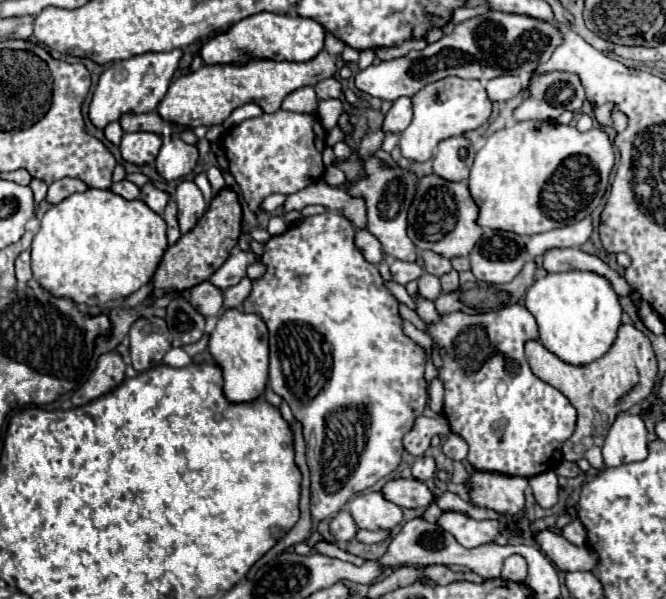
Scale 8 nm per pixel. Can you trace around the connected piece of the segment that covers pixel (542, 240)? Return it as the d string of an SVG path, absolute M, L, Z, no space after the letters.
M584 218L582 222L576 222L572 226L564 226L558 230L530 236L528 244L526 244L526 252L534 258L534 256L542 256L544 250L582 246L590 234L592 234L592 222L590 222L590 218Z

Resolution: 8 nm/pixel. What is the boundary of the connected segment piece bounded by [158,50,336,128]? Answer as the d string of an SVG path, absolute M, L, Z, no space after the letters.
M326 50L308 62L252 60L244 66L202 66L198 72L186 74L170 84L164 100L158 104L158 114L168 122L190 128L220 126L236 108L248 102L258 104L264 112L276 112L290 92L302 86L316 86L320 80L332 78L334 72L336 64Z

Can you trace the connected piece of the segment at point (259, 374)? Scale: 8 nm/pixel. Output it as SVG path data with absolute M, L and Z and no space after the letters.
M224 310L220 314L220 318L218 318L216 330L210 336L208 350L210 350L212 358L214 358L214 362L220 366L222 374L224 374L224 396L232 404L254 402L254 400L264 396L264 390L268 386L268 330L266 330L260 316L244 314L242 310Z

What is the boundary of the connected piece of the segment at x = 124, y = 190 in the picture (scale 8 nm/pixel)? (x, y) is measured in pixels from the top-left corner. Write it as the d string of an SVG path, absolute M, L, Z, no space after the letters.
M122 180L122 182L112 184L112 186L110 186L110 190L112 190L114 194L120 194L120 196L122 196L122 198L126 198L126 200L136 200L136 198L140 196L140 188L138 188L136 184L128 182L128 180Z

